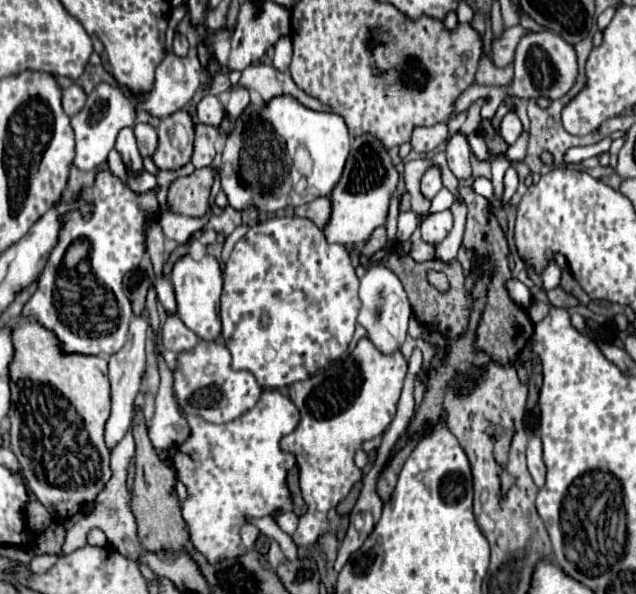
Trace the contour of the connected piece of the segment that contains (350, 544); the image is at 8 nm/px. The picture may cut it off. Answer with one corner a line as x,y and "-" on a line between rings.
350,517
350,527
348,527
348,533
344,537
344,541
340,543
340,549
338,549
338,557
336,557
336,571
340,571
344,567
344,563
348,561
348,555
354,553
360,545
364,543
364,535
360,535
352,523
352,517

